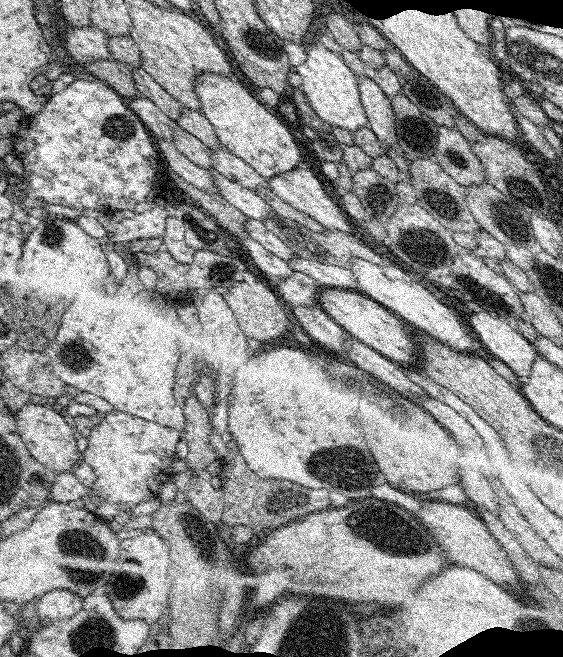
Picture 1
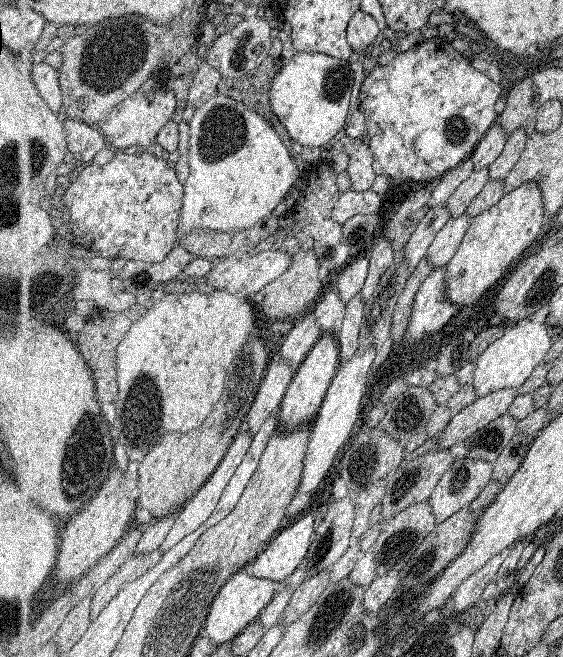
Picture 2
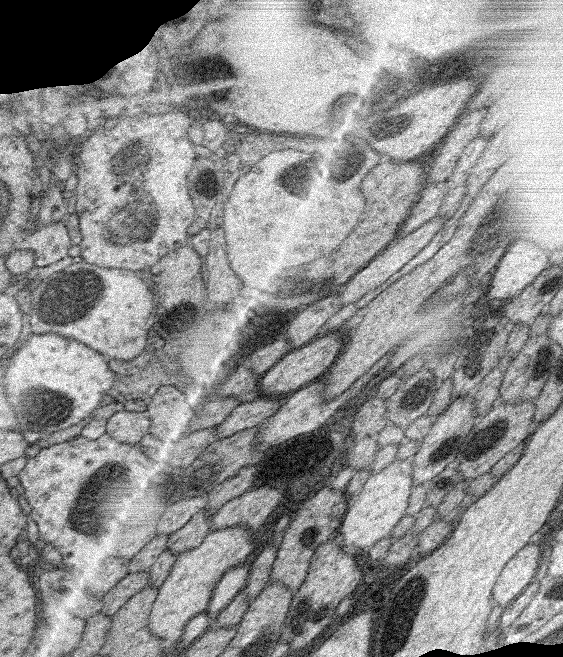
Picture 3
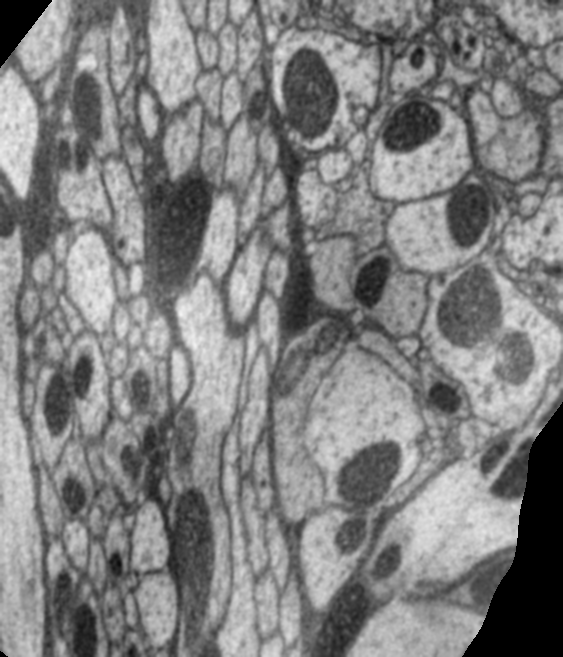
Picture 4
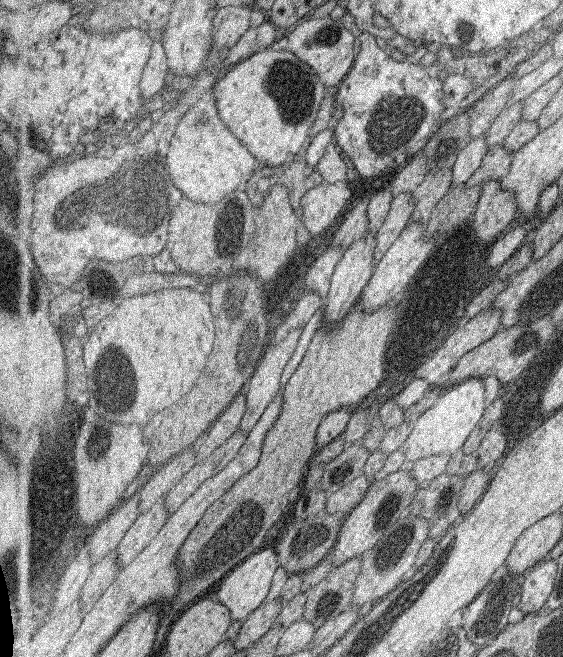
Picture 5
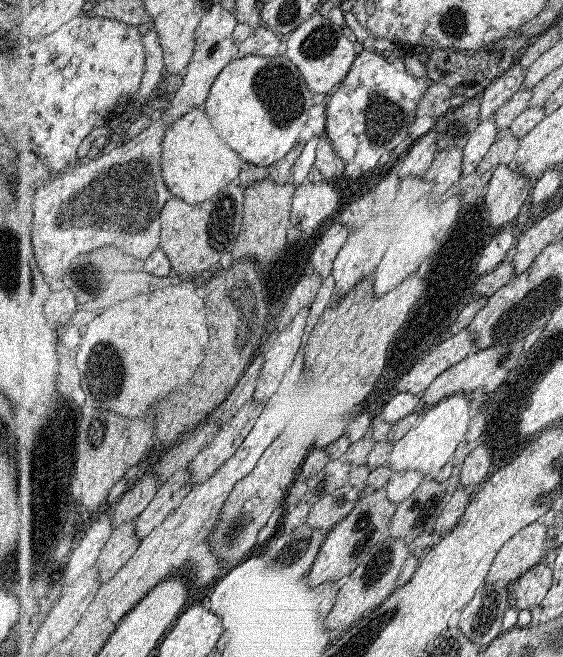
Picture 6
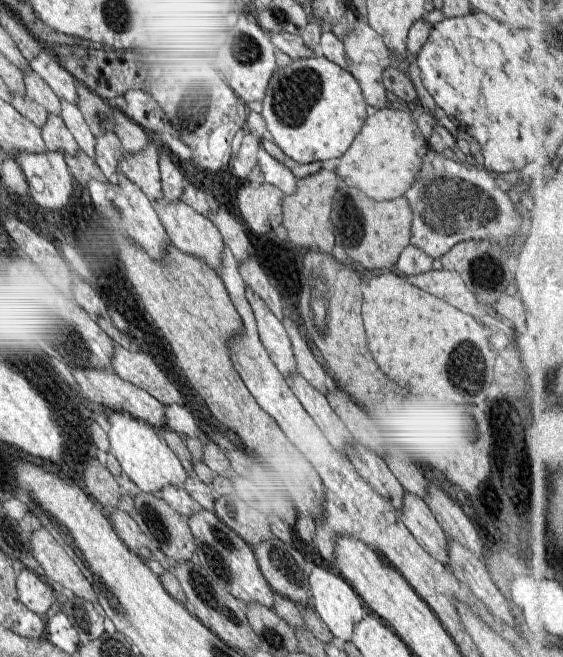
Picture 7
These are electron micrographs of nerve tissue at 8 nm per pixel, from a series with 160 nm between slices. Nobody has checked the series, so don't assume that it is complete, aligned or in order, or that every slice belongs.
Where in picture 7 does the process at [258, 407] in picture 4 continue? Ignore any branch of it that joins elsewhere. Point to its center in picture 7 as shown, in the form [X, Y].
[272, 331]

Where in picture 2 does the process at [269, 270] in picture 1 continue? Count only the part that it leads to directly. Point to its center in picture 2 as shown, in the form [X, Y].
[350, 281]

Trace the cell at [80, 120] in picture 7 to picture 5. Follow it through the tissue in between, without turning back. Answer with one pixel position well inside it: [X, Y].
[467, 163]

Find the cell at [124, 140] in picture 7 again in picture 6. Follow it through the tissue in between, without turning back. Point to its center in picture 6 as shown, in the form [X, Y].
[420, 156]

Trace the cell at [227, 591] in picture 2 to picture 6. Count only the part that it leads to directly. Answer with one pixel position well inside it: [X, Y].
[195, 635]

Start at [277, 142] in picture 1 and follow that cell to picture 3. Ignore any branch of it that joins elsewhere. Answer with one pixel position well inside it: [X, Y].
[186, 592]

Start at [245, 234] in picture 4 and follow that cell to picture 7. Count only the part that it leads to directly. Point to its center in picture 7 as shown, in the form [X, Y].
[143, 169]

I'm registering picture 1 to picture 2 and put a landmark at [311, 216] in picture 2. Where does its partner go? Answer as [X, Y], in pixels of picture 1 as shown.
[181, 288]

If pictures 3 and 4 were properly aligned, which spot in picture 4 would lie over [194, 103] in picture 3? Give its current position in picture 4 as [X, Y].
[501, 442]

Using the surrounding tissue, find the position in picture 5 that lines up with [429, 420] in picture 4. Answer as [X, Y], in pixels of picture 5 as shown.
[108, 311]

